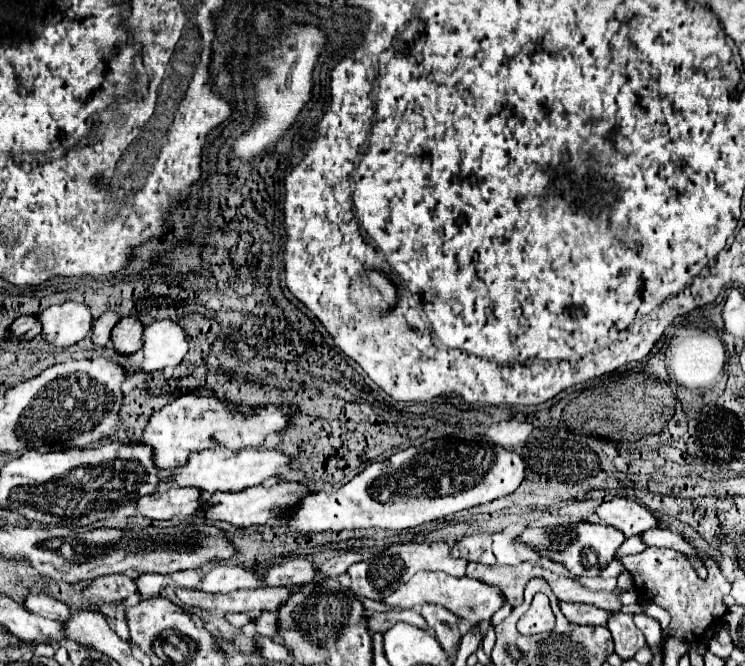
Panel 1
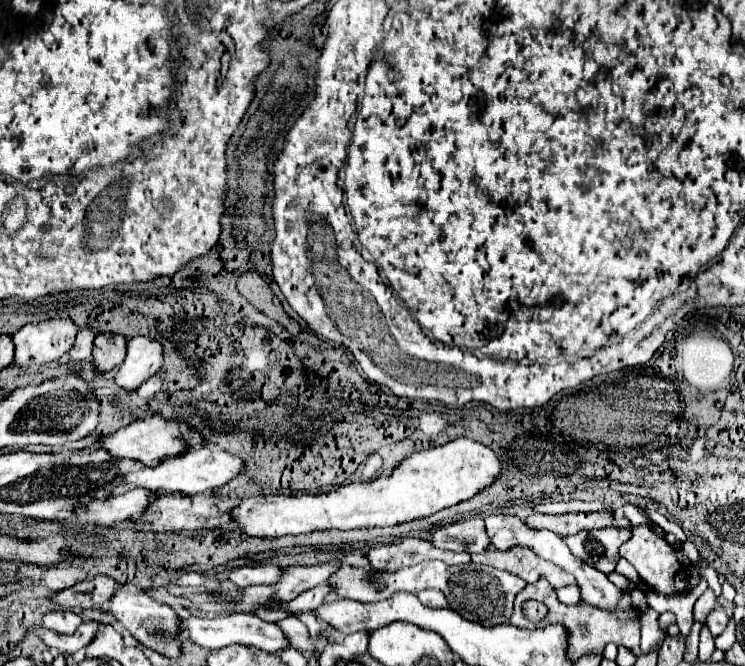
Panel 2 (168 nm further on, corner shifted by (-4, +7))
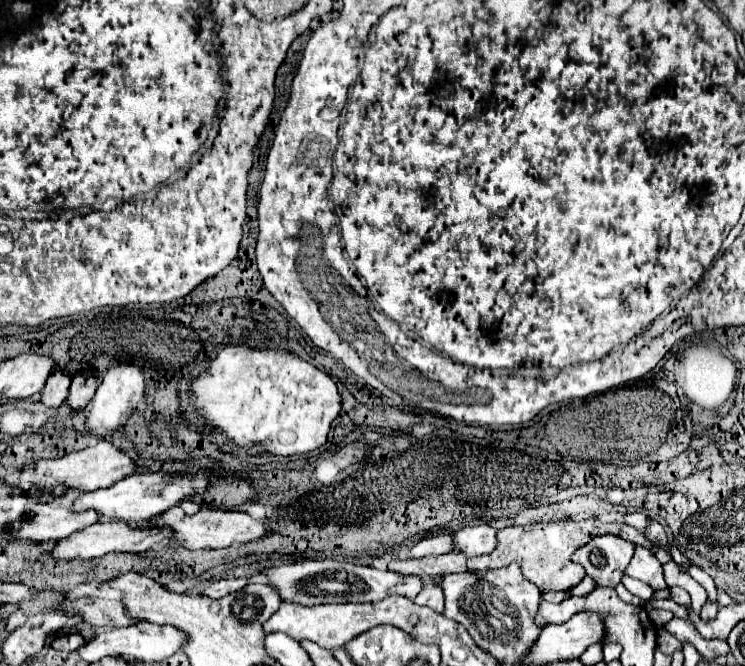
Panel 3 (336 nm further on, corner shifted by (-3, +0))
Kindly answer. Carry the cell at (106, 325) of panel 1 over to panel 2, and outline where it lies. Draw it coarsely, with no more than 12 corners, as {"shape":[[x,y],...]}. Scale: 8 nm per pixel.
{"shape":[[82,329],[68,351],[72,363],[92,357],[96,333]]}

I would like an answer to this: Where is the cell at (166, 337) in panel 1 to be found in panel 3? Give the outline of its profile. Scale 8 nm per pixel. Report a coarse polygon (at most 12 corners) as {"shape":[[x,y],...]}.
{"shape":[[139,366],[109,368],[91,400],[87,430],[113,434],[145,392]]}

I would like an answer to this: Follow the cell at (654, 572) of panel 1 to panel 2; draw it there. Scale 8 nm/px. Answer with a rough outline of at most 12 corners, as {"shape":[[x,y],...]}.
{"shape":[[648,526],[619,549],[658,593],[682,593],[686,569]]}

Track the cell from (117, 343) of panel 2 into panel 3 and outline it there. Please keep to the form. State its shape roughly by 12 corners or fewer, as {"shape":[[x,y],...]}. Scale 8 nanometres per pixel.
{"shape":[[93,368],[71,382],[67,404],[85,408],[97,388]]}

